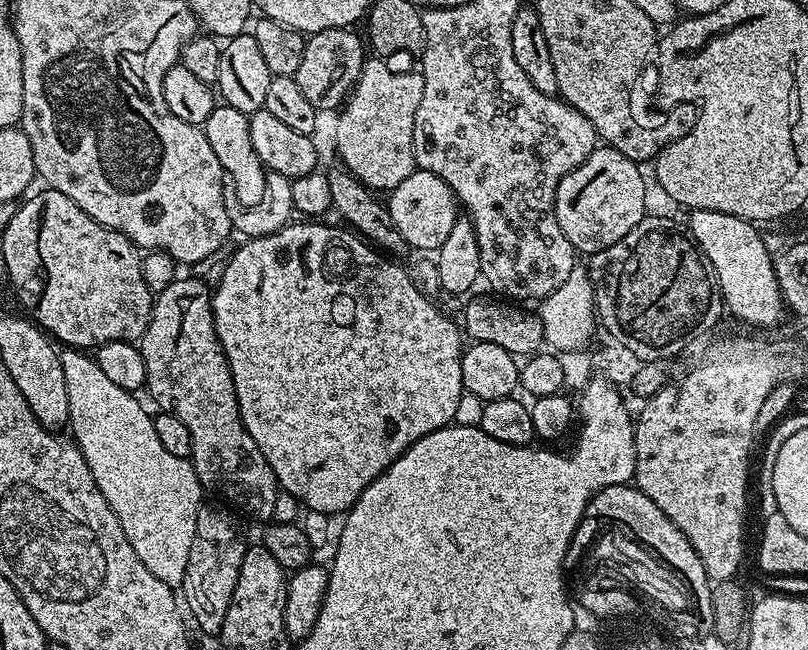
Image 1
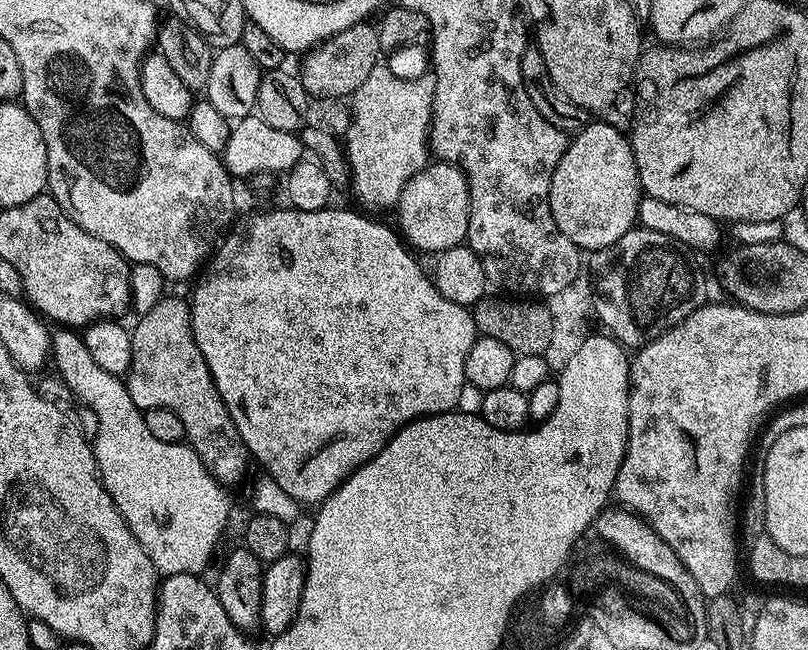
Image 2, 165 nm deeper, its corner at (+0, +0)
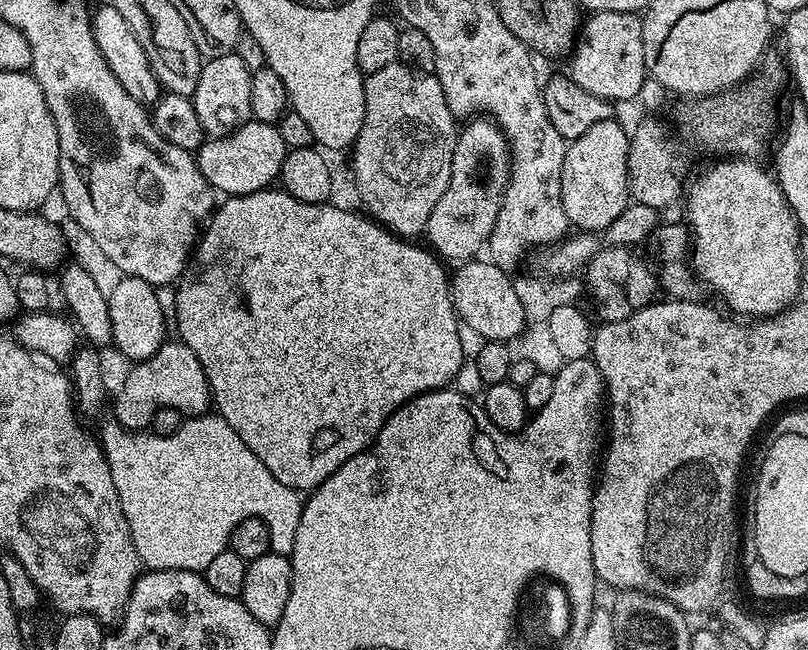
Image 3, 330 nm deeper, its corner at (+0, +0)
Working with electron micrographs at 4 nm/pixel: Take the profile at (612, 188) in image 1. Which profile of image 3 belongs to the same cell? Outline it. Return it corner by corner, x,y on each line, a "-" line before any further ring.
613,118
606,122
594,122
586,134
568,144
566,158
562,162
562,210
566,210
566,218
573,229
593,234
603,233
626,210
630,203
628,194
628,146
630,143
629,129
624,129

